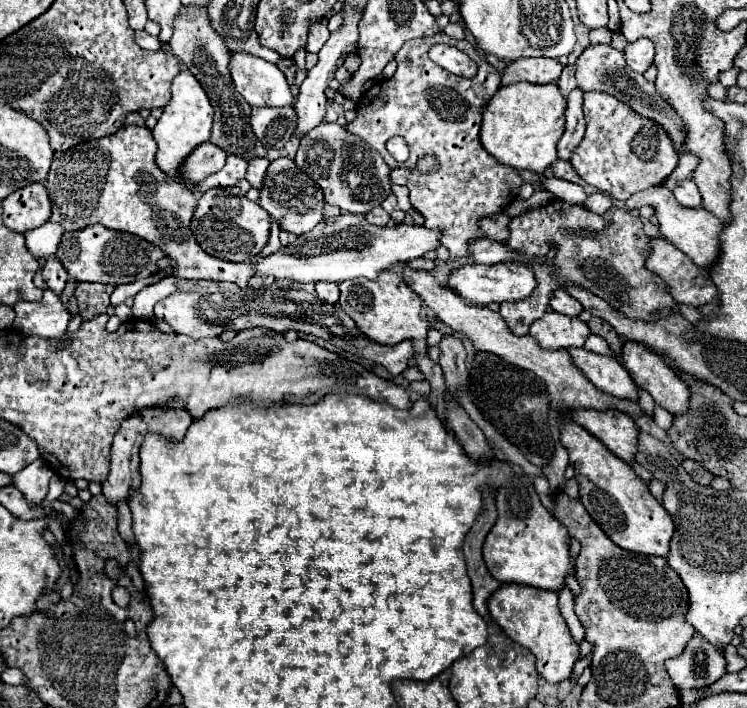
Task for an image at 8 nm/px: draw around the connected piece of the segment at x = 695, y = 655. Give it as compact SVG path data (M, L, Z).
M694 636L682 656L666 660L666 670L678 690L690 692L708 688L728 672L724 656L702 636Z

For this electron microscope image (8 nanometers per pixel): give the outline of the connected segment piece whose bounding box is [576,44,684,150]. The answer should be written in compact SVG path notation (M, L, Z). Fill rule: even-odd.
M590 44L588 48L584 48L584 52L576 60L576 80L578 80L578 88L582 92L598 90L598 92L612 94L618 100L622 100L624 104L628 104L632 110L636 110L638 114L656 120L670 134L670 138L674 142L674 148L676 150L682 148L682 144L684 144L684 128L682 128L680 116L674 112L674 108L670 108L670 104L666 104L666 100L662 100L654 92L652 82L646 82L642 74L630 70L630 66L624 62L624 54L620 50L614 50L608 44Z

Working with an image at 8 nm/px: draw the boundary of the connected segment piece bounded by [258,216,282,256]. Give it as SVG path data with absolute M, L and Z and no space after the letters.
M270 216L270 224L271 229L268 242L258 256L267 256L268 254L272 254L278 251L282 247L279 239L280 226L277 223L277 221L271 216Z

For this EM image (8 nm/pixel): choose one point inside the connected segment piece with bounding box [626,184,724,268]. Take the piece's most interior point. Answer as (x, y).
(694, 231)

